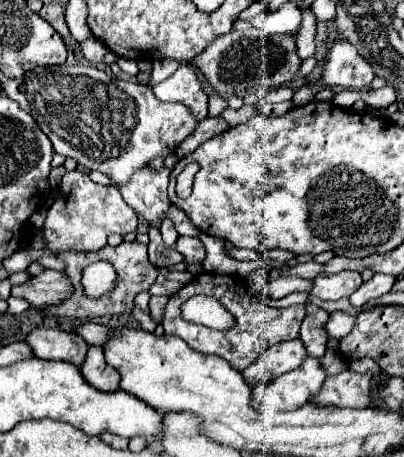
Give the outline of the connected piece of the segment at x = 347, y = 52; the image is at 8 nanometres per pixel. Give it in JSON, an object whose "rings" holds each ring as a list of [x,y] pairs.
{"rings":[[[334,42],[326,56],[326,66],[322,72],[324,84],[338,84],[352,90],[364,90],[374,78],[372,66],[356,52],[356,48],[346,42]]]}

